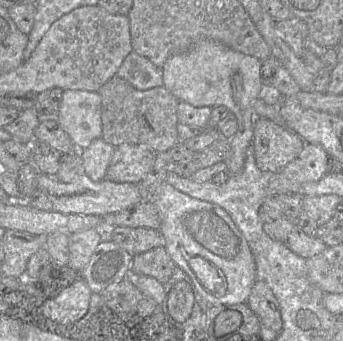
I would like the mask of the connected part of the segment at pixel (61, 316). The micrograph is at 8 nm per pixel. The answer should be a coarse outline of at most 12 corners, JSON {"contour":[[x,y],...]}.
{"contour":[[82,278],[49,297],[40,313],[56,323],[80,320],[93,292]]}

